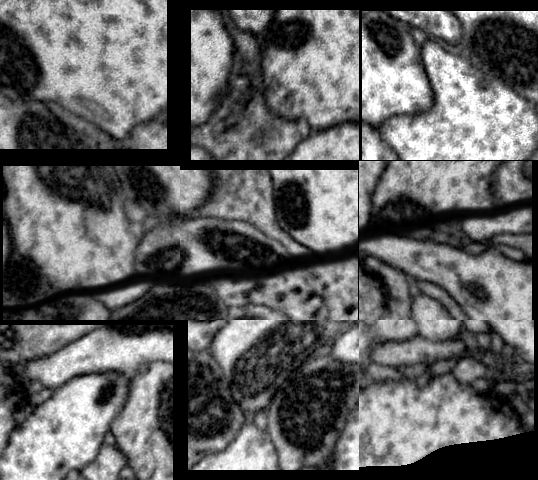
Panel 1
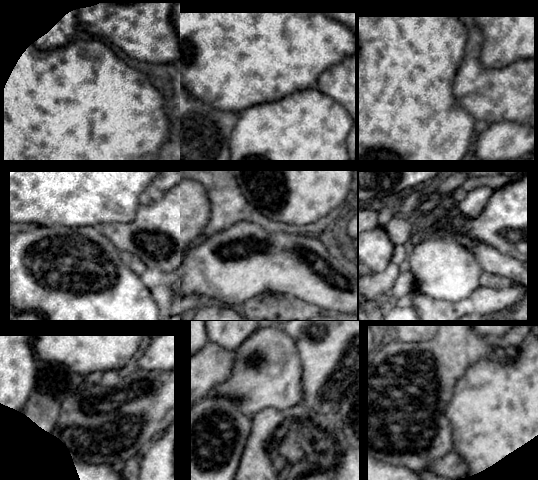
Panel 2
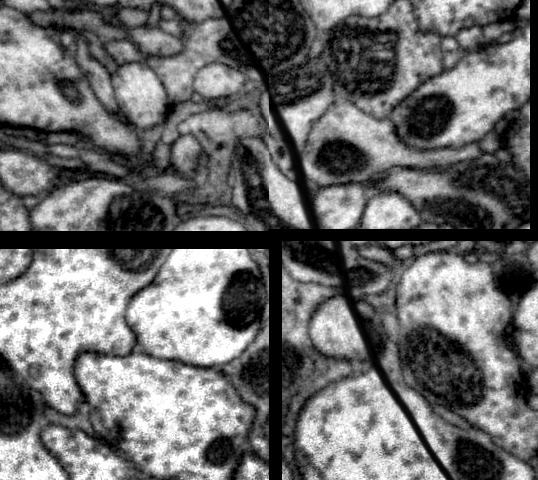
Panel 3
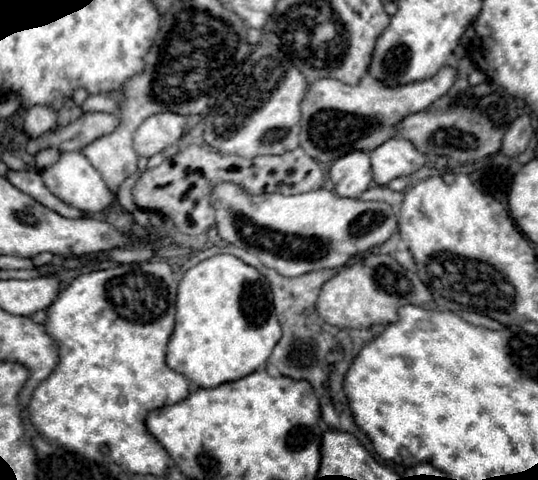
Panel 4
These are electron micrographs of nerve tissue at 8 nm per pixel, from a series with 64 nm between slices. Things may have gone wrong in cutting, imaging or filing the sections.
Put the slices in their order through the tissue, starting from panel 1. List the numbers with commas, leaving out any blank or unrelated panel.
1, 4, 3, 2

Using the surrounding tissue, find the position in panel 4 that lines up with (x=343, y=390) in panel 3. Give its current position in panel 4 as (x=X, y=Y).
(x=368, y=349)

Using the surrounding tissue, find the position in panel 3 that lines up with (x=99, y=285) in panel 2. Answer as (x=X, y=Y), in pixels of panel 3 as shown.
(x=432, y=329)

